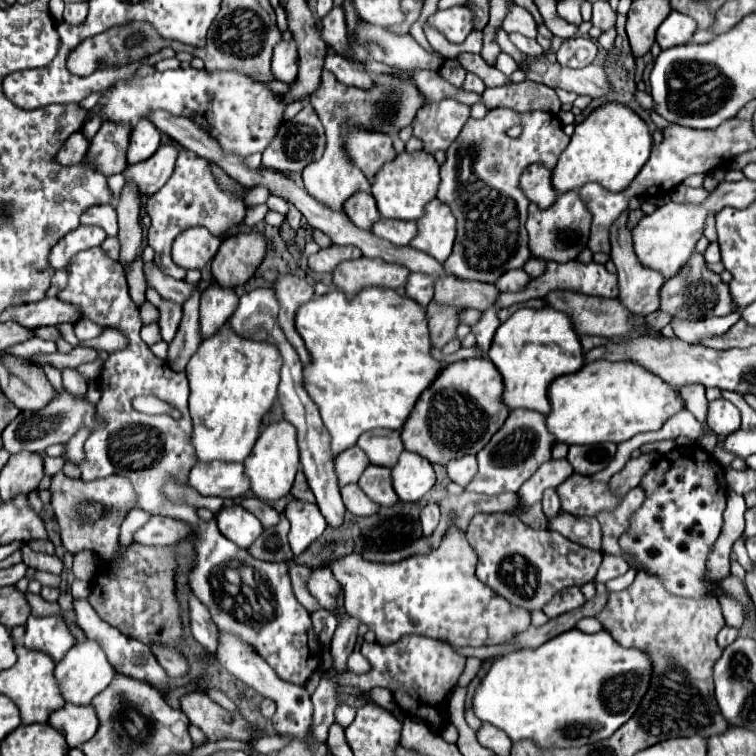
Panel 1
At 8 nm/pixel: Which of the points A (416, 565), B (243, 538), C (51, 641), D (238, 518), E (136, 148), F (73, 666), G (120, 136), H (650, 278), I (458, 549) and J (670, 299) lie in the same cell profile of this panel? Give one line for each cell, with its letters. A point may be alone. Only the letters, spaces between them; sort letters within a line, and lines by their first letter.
A I
B D
C
E
F
G
H
J

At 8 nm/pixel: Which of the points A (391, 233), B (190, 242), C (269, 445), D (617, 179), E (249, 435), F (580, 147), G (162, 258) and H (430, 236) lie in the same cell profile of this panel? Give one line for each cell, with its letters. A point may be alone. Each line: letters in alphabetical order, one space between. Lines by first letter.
A
B
C
D F
E
G
H

